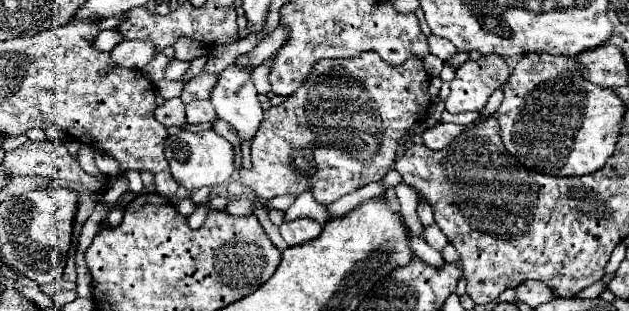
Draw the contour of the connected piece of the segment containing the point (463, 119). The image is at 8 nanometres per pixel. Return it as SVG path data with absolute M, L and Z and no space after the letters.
M444 111L442 113L442 120L446 123L454 123L460 125L468 125L474 121L479 119L480 113L479 112L463 112L460 114L451 114L448 111Z

